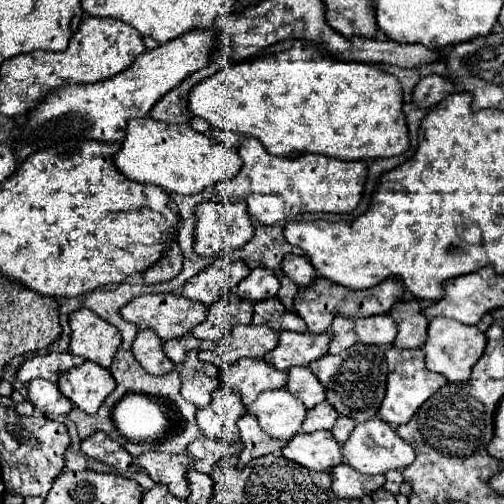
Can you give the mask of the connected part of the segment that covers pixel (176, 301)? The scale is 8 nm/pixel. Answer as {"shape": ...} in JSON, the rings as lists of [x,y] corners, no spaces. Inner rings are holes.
{"shape":[[[145,294],[145,296],[137,296],[129,304],[125,304],[121,308],[121,316],[127,322],[135,324],[139,330],[151,328],[155,334],[159,334],[161,340],[171,340],[171,338],[185,336],[187,332],[191,332],[191,328],[201,324],[207,316],[207,308],[201,302],[187,300],[177,294]]]}

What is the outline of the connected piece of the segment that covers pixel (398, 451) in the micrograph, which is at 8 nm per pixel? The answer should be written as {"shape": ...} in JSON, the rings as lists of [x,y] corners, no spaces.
{"shape":[[[381,418],[357,424],[349,440],[343,444],[343,462],[359,470],[361,474],[385,474],[387,470],[403,470],[413,460],[415,460],[415,450],[397,436],[393,426],[389,426]]]}

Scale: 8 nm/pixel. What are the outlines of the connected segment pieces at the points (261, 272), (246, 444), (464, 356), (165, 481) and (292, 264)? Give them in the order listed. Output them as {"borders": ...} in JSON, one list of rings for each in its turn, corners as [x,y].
{"borders":[[[[253,268],[251,274],[243,278],[243,282],[237,286],[237,296],[251,302],[259,302],[277,296],[277,290],[279,290],[279,280],[269,270]]],[[[245,414],[239,422],[237,422],[239,434],[241,434],[241,442],[243,442],[243,452],[239,456],[239,464],[237,468],[245,468],[253,458],[265,456],[265,454],[277,454],[287,442],[285,440],[277,440],[267,436],[261,426],[257,424],[257,418],[253,418],[251,414]]],[[[433,318],[427,330],[427,342],[423,346],[425,366],[437,374],[443,374],[451,384],[463,384],[471,376],[473,364],[481,358],[487,338],[477,326],[467,326],[449,318]]],[[[145,452],[137,458],[137,464],[151,476],[153,482],[167,486],[167,490],[173,496],[177,498],[189,496],[185,472],[191,468],[191,456]]],[[[287,254],[283,258],[283,264],[281,264],[283,272],[287,274],[289,280],[293,280],[299,288],[305,288],[313,282],[315,278],[315,270],[311,266],[311,262],[305,258],[305,256],[295,256],[295,254]]]]}

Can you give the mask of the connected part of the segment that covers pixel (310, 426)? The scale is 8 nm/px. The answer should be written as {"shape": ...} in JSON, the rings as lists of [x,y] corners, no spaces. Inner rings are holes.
{"shape":[[[321,402],[315,408],[311,408],[307,412],[307,418],[303,422],[303,432],[317,432],[317,430],[331,430],[335,420],[337,420],[337,412],[329,402]]]}

